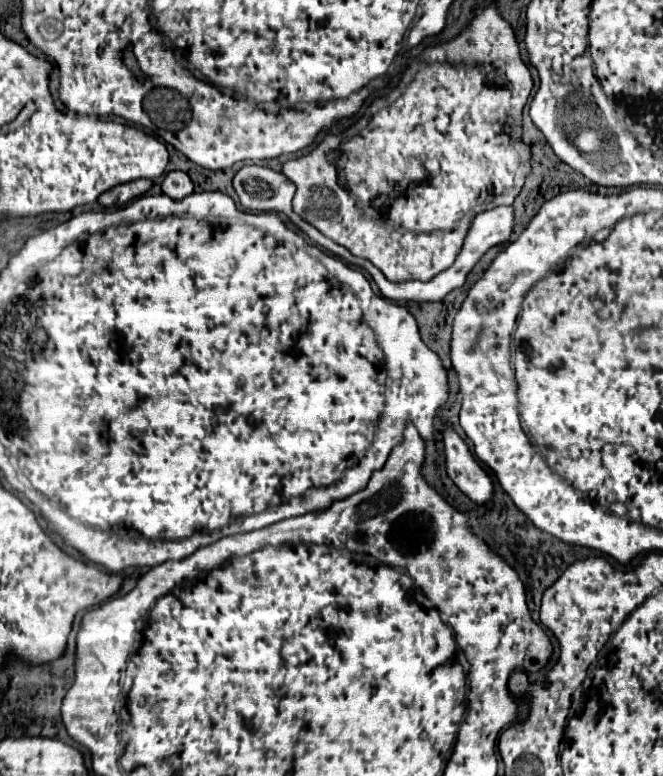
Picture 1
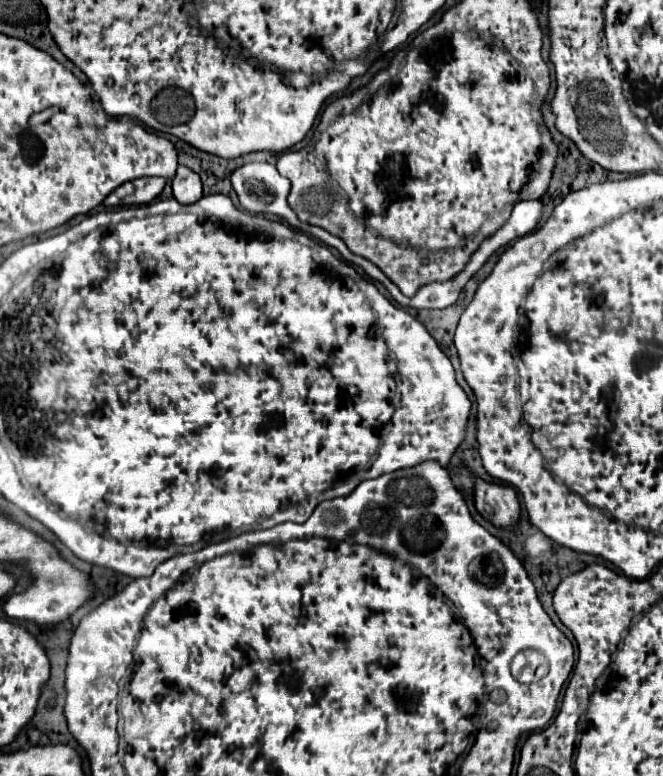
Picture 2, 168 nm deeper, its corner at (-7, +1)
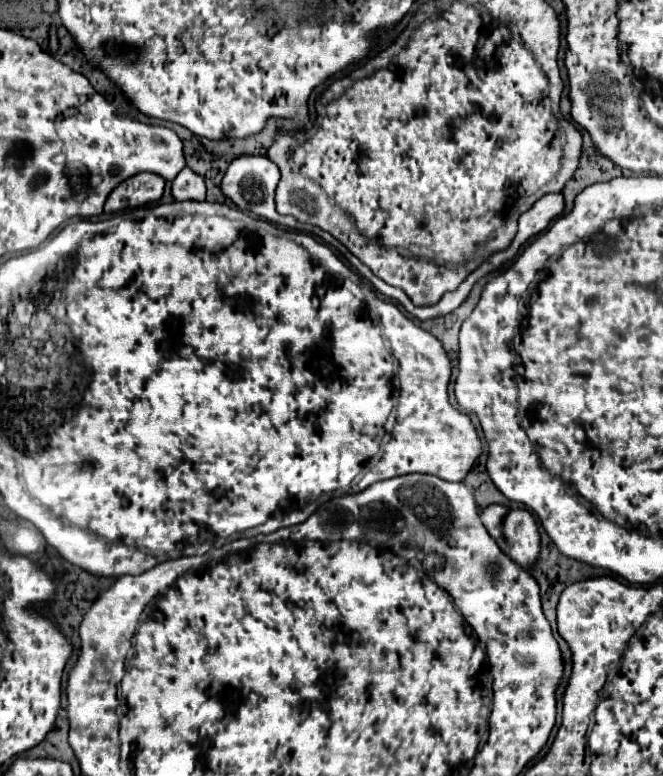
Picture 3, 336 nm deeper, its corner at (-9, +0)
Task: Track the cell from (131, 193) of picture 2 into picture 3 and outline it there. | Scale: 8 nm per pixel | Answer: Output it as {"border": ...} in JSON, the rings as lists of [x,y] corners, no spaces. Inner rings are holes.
{"border":[[[151,172],[135,174],[127,180],[123,180],[107,198],[105,212],[121,212],[127,208],[145,206],[151,202],[157,202],[163,196],[165,180]]]}

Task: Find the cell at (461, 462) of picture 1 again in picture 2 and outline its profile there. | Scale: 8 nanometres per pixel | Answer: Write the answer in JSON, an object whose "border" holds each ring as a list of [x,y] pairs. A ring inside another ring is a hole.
{"border":[[[475,479],[475,507],[497,527],[513,527],[519,521],[517,493],[503,483],[489,483]]]}

